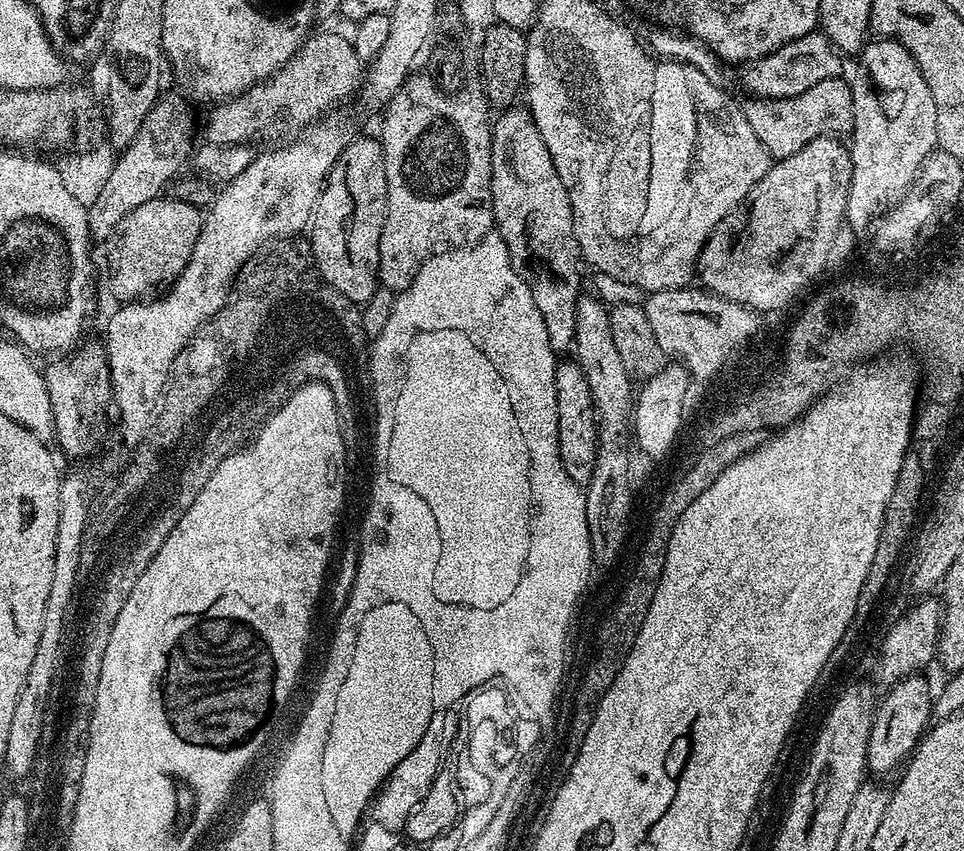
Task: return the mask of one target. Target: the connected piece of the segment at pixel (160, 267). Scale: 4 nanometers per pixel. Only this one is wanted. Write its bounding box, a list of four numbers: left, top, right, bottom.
[107,200,205,302]

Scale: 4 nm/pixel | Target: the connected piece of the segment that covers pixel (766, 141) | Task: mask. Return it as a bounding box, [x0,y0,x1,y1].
[743,77,852,160]

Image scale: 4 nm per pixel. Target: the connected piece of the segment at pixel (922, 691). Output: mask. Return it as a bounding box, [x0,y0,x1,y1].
[867,675,934,776]

